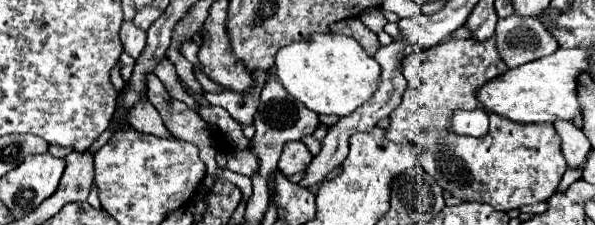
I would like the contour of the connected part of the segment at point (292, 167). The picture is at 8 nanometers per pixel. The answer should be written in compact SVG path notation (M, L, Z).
M291 142L287 144L287 148L283 148L283 154L277 166L279 166L279 172L283 172L285 176L291 176L291 174L303 172L311 162L311 158L313 156L303 142Z

